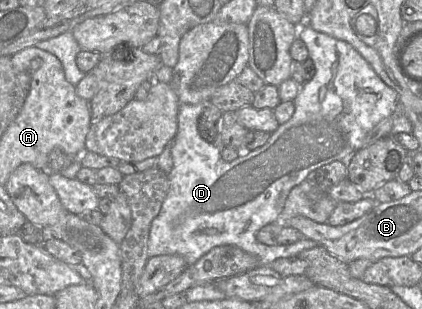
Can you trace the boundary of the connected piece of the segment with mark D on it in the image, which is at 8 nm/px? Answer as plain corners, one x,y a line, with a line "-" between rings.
307,23
296,26
296,37
305,43
316,73
310,81
301,85
293,102
295,110
292,117
280,124
264,145
251,151
238,150
238,157
226,162
221,157
219,147
205,141
198,131
198,119
207,103
180,105
177,133
171,147
173,168
168,174
169,191
159,214
151,222
149,258
179,255
185,259
187,266
191,266
211,249
231,245
255,256
260,265
269,265
279,258
297,257
302,251
320,246
306,238
289,245
268,246
260,243
256,234
262,227
281,221
280,214
290,191
307,180
311,172
334,161
342,161
347,166
350,156
362,148
368,132
397,110
398,94
380,79
349,43
318,32

